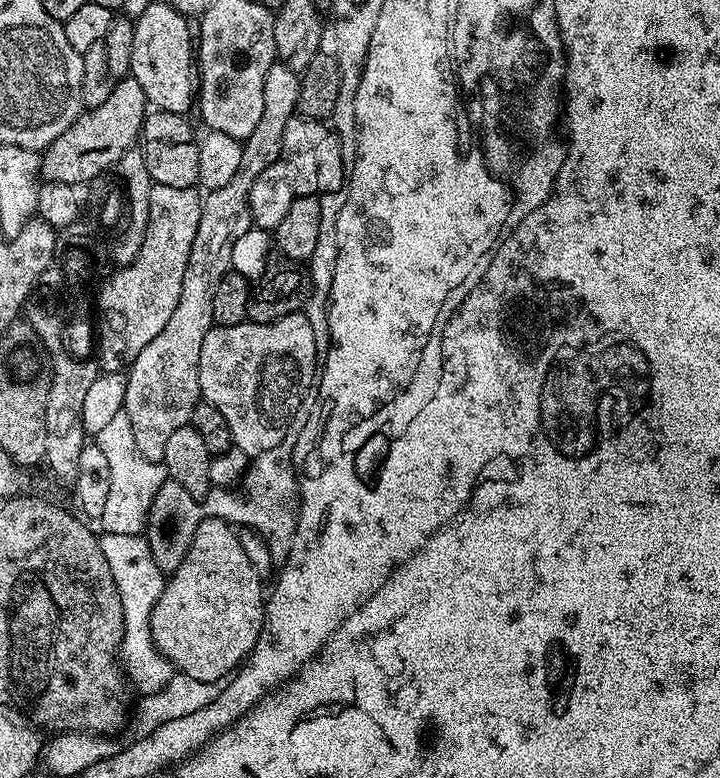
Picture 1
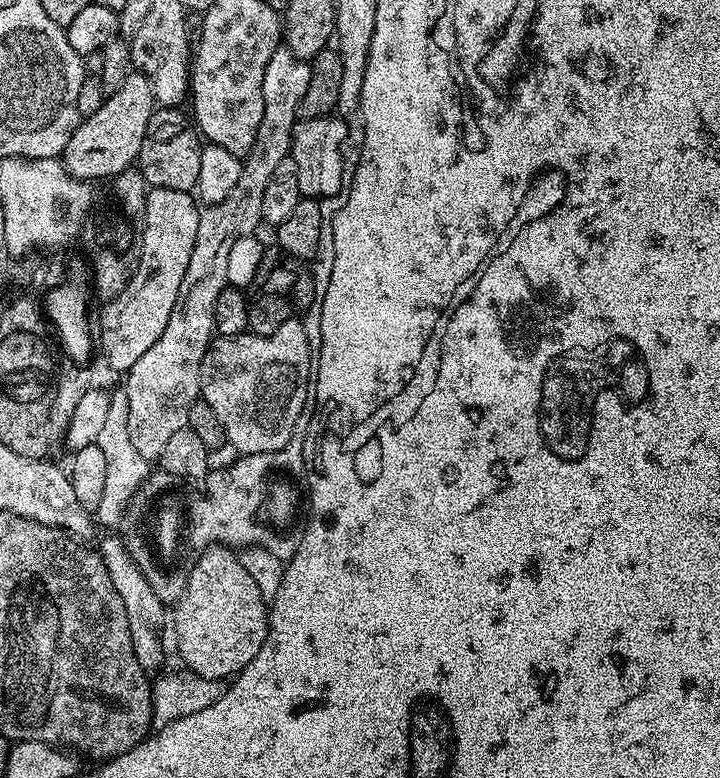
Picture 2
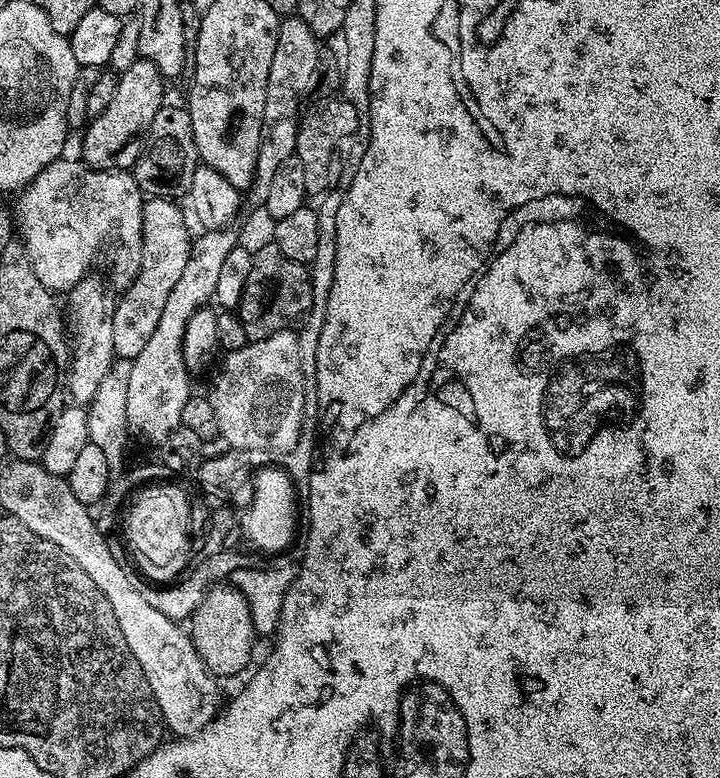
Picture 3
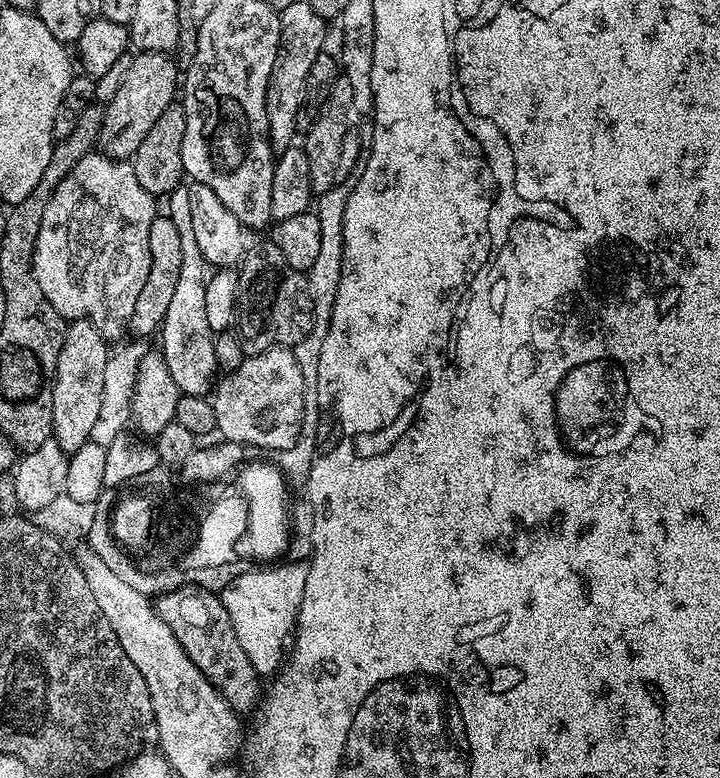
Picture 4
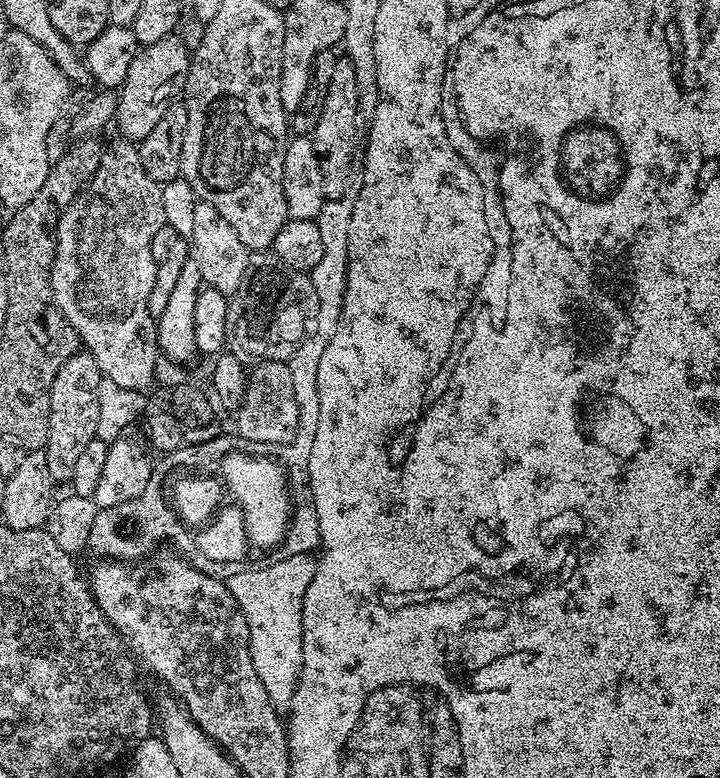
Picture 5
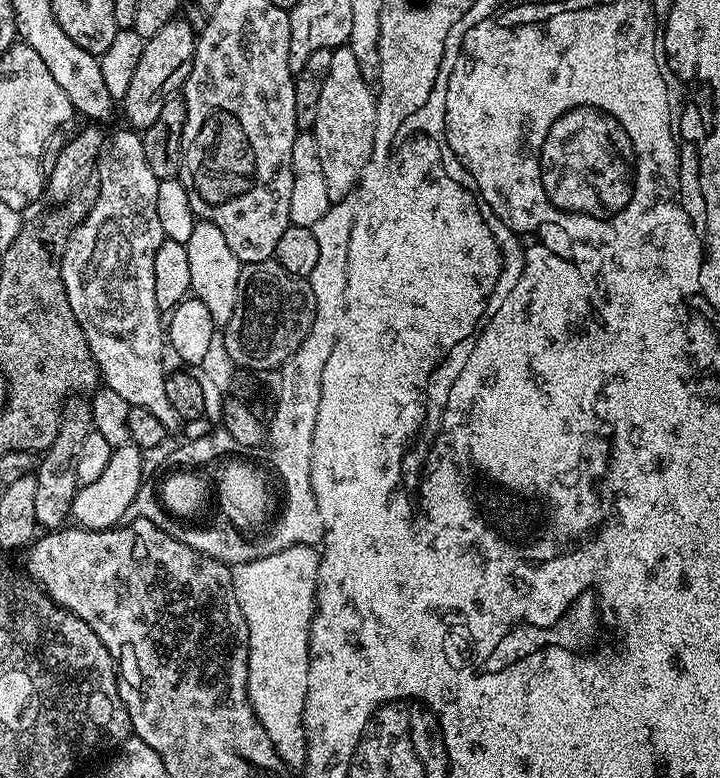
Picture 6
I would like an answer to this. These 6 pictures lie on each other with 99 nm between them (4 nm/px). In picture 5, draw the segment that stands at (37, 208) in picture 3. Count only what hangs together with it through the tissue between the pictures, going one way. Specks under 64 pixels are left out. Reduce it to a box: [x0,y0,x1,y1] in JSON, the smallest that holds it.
[52,143,165,390]

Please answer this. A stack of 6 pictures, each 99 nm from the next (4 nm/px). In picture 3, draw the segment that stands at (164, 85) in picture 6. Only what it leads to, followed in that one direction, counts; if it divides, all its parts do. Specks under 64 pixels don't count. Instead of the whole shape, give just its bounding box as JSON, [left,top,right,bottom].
[83,58,166,170]

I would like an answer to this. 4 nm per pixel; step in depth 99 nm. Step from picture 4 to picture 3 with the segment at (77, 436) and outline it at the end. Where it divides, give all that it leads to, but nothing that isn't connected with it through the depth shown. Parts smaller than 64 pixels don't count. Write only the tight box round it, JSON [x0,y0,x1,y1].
[66,274,117,405]

